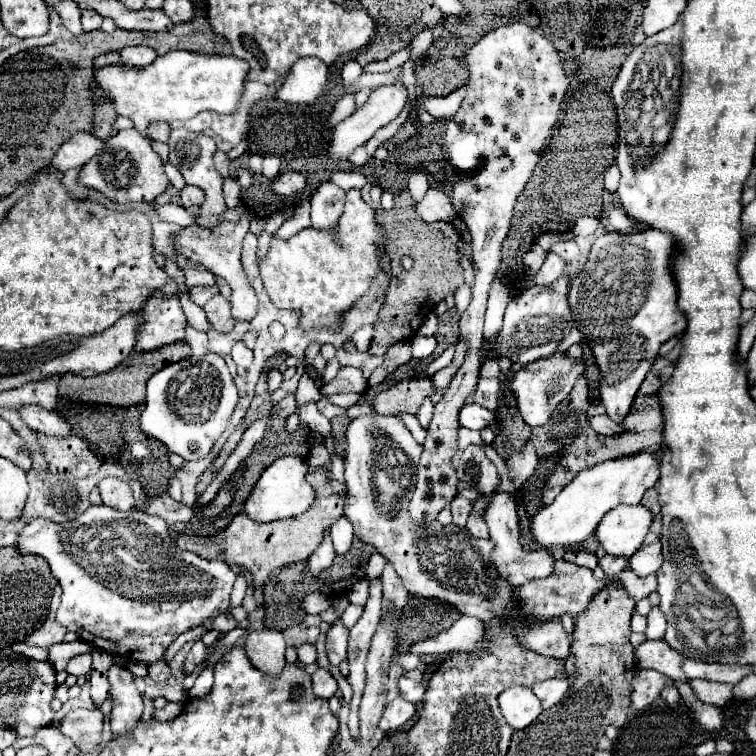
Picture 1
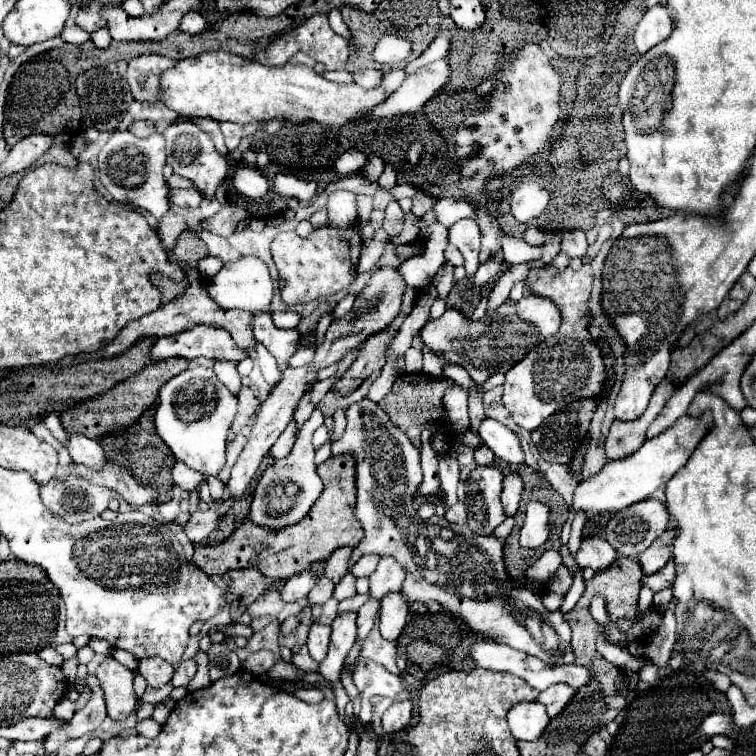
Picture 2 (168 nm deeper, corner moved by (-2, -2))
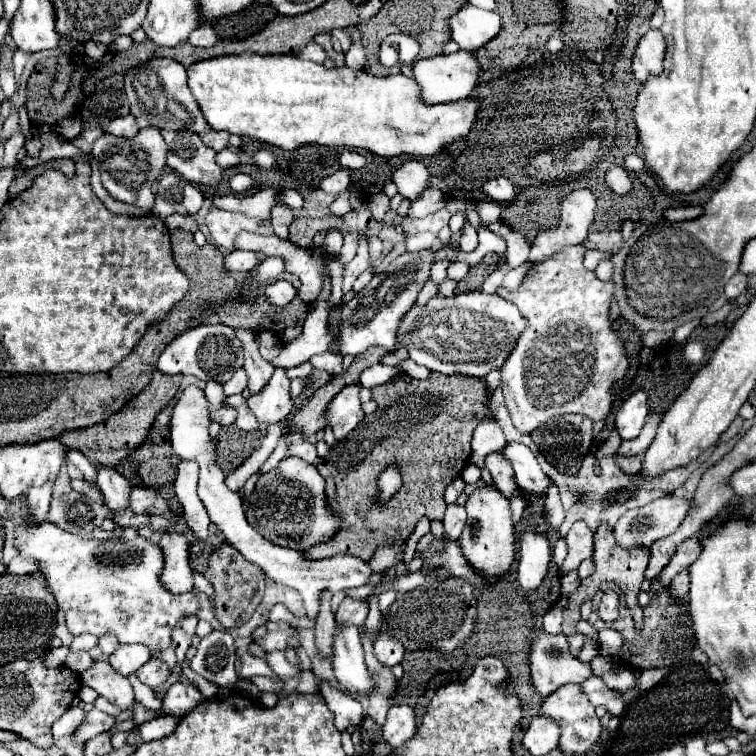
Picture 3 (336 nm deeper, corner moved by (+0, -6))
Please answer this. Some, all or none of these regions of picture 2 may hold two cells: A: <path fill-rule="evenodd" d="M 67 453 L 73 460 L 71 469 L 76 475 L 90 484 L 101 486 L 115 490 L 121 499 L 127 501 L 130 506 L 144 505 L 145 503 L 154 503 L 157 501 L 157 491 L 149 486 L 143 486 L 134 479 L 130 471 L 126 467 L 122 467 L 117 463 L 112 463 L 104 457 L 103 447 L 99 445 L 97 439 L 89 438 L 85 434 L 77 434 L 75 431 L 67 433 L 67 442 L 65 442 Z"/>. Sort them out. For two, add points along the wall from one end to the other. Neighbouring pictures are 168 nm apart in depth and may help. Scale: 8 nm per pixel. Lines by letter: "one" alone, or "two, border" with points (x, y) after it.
A: two, border (108, 460), (100, 468), (93, 468), (84, 463), (73, 463)

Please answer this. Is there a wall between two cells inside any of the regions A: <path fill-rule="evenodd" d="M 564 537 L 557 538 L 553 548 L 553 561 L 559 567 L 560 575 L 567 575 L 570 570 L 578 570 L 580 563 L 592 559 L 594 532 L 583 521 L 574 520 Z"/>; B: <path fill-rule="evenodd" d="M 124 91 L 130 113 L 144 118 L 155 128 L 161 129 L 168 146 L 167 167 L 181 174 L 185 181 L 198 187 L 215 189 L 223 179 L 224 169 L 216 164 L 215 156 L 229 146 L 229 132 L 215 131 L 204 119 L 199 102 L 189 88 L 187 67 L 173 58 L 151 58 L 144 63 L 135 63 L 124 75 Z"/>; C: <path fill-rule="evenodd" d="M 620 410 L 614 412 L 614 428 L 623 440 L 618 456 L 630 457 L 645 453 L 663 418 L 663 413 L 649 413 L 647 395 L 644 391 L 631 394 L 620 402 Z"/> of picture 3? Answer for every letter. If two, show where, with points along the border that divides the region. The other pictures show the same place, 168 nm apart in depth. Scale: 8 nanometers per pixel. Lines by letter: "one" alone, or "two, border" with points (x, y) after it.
A: two, border (565, 538), (566, 554), (559, 567)
B: two, border (161, 129), (187, 129), (193, 131), (206, 145), (216, 152)
C: two, border (649, 413), (638, 435), (635, 438), (623, 441)

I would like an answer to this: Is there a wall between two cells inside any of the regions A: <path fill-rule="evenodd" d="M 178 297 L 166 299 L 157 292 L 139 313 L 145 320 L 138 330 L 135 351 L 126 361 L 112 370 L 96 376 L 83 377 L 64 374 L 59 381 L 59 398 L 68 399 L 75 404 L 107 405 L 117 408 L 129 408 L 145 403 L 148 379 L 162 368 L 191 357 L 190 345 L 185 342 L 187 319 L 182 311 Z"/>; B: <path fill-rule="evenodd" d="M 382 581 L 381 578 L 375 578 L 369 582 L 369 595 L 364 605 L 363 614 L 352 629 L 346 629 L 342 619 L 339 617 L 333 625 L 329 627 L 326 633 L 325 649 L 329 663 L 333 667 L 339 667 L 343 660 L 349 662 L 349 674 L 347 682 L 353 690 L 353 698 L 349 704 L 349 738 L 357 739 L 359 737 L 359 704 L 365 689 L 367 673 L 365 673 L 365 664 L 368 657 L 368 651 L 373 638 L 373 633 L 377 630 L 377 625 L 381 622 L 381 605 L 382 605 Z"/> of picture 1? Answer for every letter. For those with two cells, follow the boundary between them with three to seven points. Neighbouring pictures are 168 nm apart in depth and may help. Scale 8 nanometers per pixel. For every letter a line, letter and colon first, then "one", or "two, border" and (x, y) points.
A: two, border (184, 341), (167, 343), (150, 351), (135, 351)
B: two, border (349, 629), (346, 646), (347, 658)

